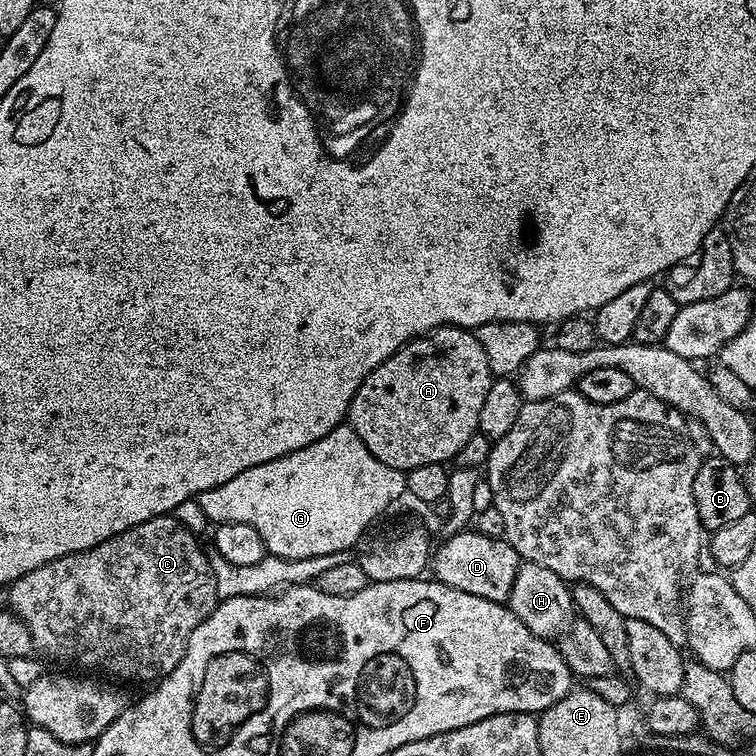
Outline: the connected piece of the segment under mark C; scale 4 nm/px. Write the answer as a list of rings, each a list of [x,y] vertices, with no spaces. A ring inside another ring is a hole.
[[[174,515],[155,516],[138,526],[122,530],[122,534],[114,534],[110,538],[106,538],[106,542],[98,542],[98,546],[94,546],[90,550],[66,554],[62,558],[54,558],[54,562],[46,562],[46,566],[38,566],[38,570],[30,570],[30,574],[18,578],[7,589],[8,603],[11,611],[16,612],[18,618],[22,618],[22,622],[26,622],[26,626],[30,626],[30,634],[34,637],[36,652],[41,657],[49,656],[50,659],[57,660],[60,664],[77,664],[80,667],[77,669],[83,670],[85,673],[99,674],[101,677],[111,678],[113,681],[152,680],[151,682],[159,682],[165,676],[169,676],[174,670],[174,666],[178,666],[178,662],[182,662],[182,654],[186,654],[190,634],[194,634],[196,627],[215,610],[218,603],[212,562],[209,553],[206,554],[200,549],[199,542],[198,536],[182,522],[176,520]]]

